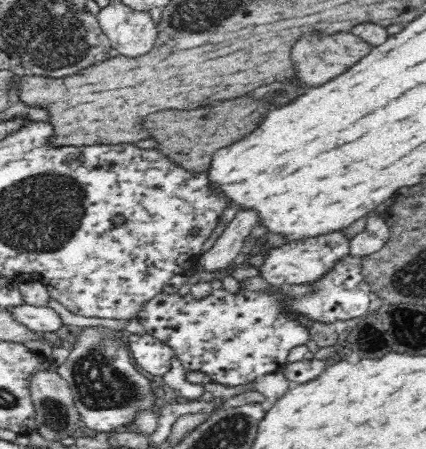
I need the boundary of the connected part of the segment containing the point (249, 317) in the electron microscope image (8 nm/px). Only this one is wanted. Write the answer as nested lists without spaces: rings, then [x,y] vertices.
[[[347,254],[313,283],[289,284],[282,285],[281,288],[257,291],[239,288],[237,293],[231,293],[227,289],[212,290],[203,299],[197,299],[190,293],[185,297],[179,296],[178,293],[161,292],[143,304],[136,320],[149,334],[174,351],[186,371],[203,372],[214,382],[225,386],[241,386],[253,382],[257,376],[283,372],[292,349],[303,347],[313,339],[311,328],[308,326],[310,323],[333,324],[337,320],[353,320],[366,316],[369,313],[372,291],[361,269],[362,257]]]

